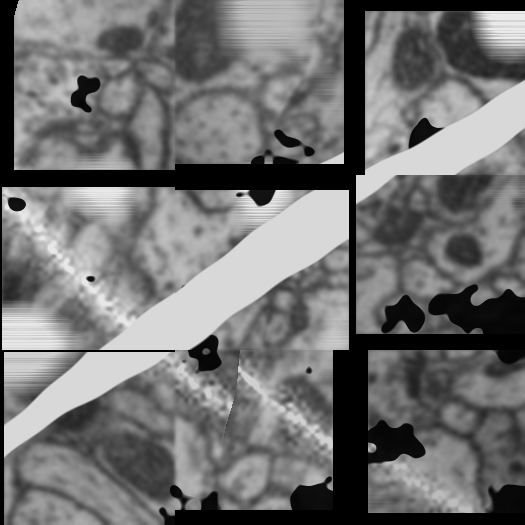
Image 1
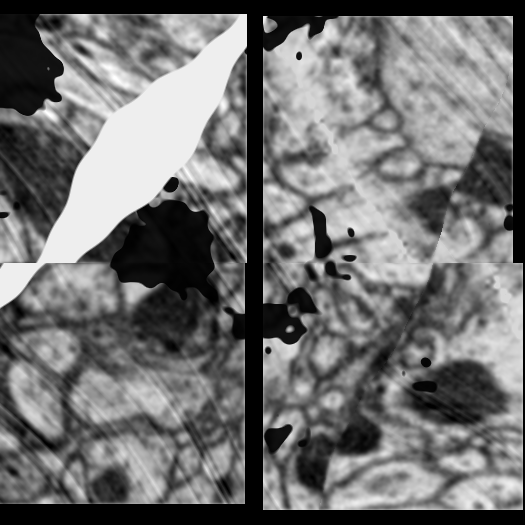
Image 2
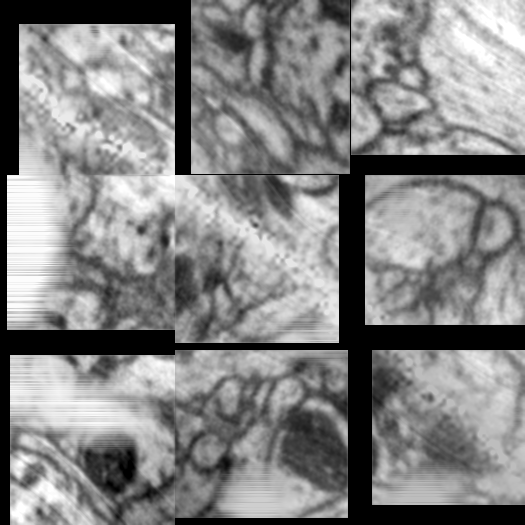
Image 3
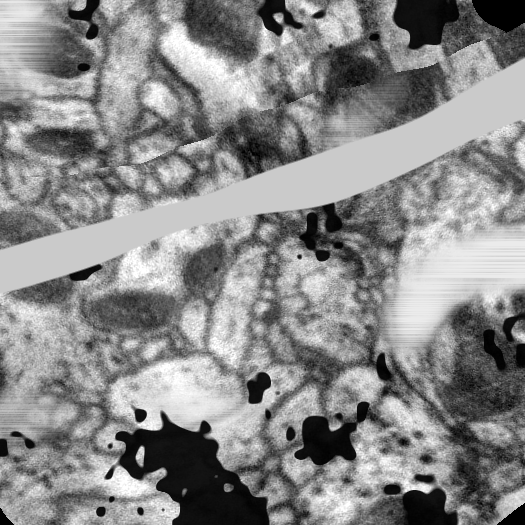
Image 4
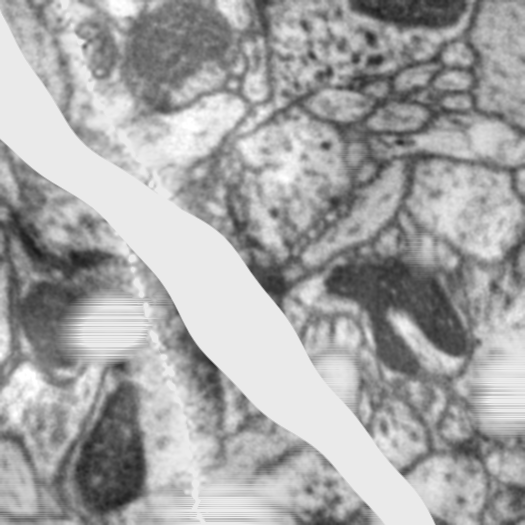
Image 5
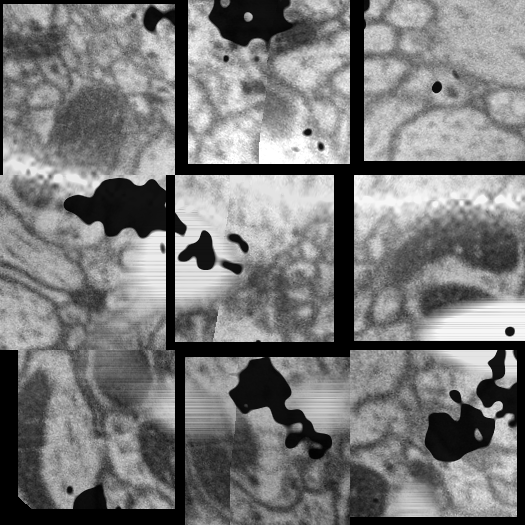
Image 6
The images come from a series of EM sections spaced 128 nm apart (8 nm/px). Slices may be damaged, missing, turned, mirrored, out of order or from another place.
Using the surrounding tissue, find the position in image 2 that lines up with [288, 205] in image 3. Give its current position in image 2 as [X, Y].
[288, 242]

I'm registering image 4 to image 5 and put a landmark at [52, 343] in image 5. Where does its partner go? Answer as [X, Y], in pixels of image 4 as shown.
[347, 68]

